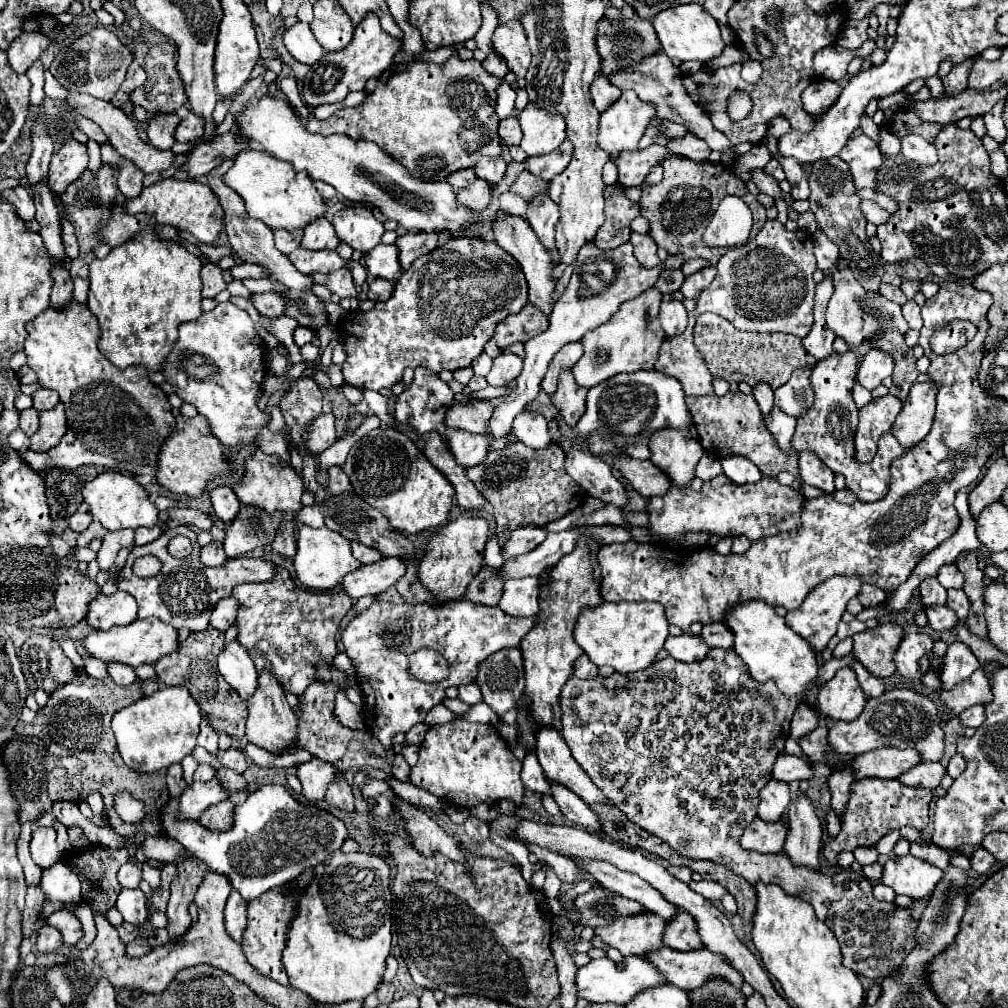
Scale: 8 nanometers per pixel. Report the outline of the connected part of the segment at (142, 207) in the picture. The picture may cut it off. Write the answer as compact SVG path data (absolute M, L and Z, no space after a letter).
M173 177L161 179L153 185L145 187L141 191L141 195L137 195L135 199L127 199L125 211L131 215L145 213L145 215L155 217L155 221L161 225L173 225L177 229L189 231L205 245L211 245L219 237L219 231L223 229L223 225L219 221L223 217L223 209L219 205L217 195L213 195L213 191L207 185L197 183L193 179L183 179L183 181L173 179Z

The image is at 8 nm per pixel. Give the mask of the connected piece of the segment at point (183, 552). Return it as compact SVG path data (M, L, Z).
M176 536L169 542L168 551L177 559L185 559L191 555L191 541L187 537Z

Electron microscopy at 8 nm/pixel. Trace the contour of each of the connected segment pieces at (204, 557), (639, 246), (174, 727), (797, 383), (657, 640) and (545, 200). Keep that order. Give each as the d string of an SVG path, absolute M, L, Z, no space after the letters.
M213 541L205 547L201 547L201 563L207 565L207 567L217 567L217 565L223 565L227 561L225 553L223 553L223 543L219 541Z
M633 233L631 243L635 247L635 257L643 267L651 269L651 267L657 267L657 263L661 263L657 257L657 243L649 235Z
M161 687L151 697L143 697L113 715L113 733L127 767L139 773L155 773L191 755L199 735L201 709L185 687Z
M801 367L801 371L793 371L791 379L775 391L775 403L777 407L781 407L783 413L797 417L801 415L801 411L813 405L813 389L809 383L809 375L811 369Z
M601 603L595 609L585 609L575 625L575 641L601 667L611 665L617 673L633 673L647 669L655 663L657 653L669 637L669 623L661 603Z
M541 193L537 197L533 197L533 201L529 203L527 209L527 221L533 227L533 231L537 233L539 241L551 251L553 255L553 235L555 235L555 225L561 217L561 207L547 195Z

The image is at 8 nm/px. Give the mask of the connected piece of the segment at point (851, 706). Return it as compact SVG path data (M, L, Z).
M843 667L837 675L823 683L817 695L819 711L833 721L853 721L861 715L867 697L851 667Z

